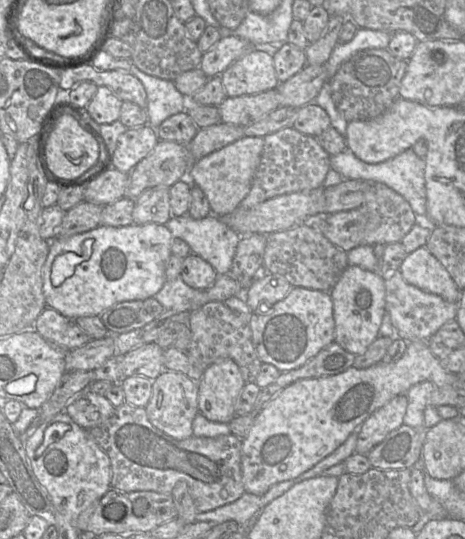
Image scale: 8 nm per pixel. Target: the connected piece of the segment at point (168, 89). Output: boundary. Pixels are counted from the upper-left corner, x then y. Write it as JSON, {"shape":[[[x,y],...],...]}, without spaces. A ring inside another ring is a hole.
{"shape":[[[135,64],[130,73],[143,84],[147,95],[148,124],[157,129],[167,118],[186,110],[186,97],[171,80],[158,78],[142,72]]]}

